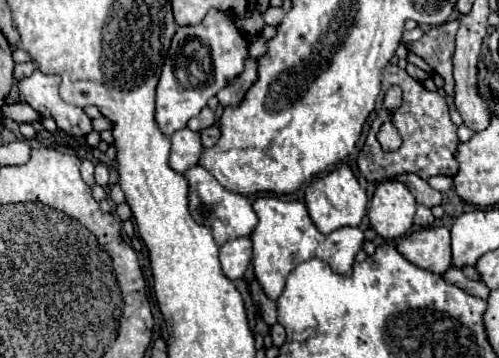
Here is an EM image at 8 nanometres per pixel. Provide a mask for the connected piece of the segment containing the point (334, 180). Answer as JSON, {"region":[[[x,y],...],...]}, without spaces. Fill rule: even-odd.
{"region":[[[347,165],[337,167],[335,171],[315,179],[307,189],[305,189],[305,205],[309,209],[311,221],[323,231],[323,235],[329,235],[341,227],[357,227],[367,211],[367,193],[359,185],[357,177]]]}

